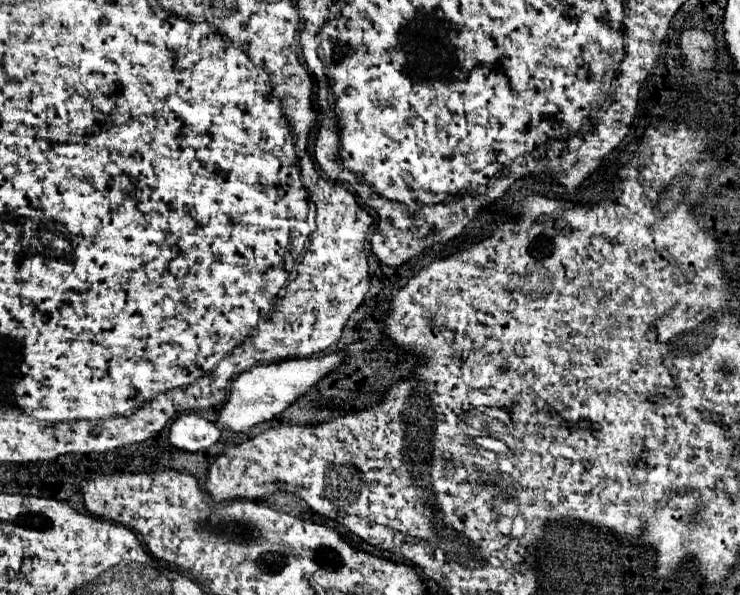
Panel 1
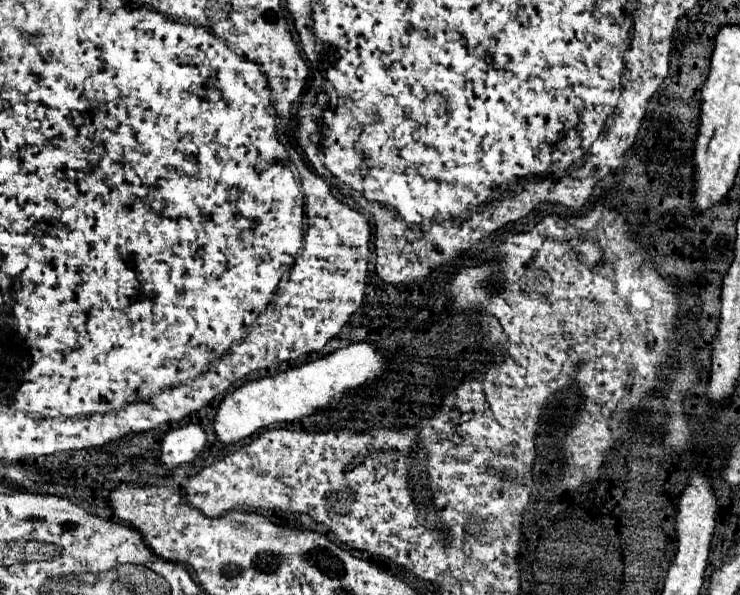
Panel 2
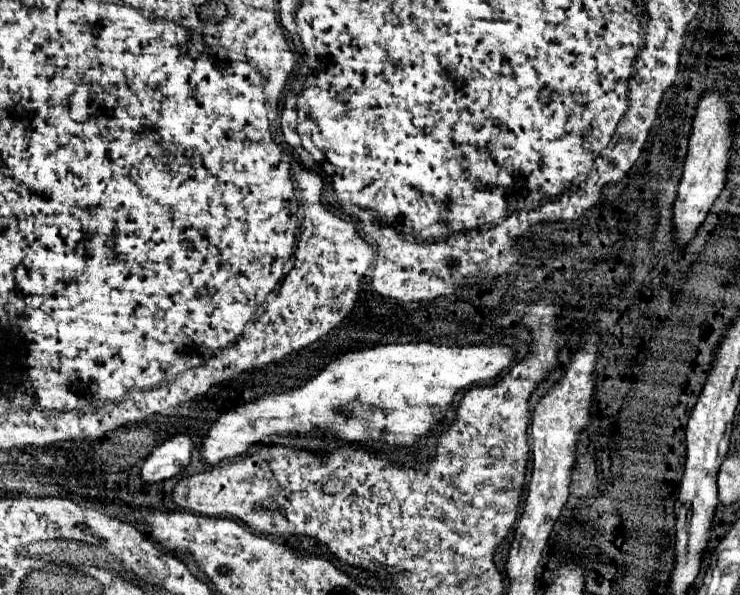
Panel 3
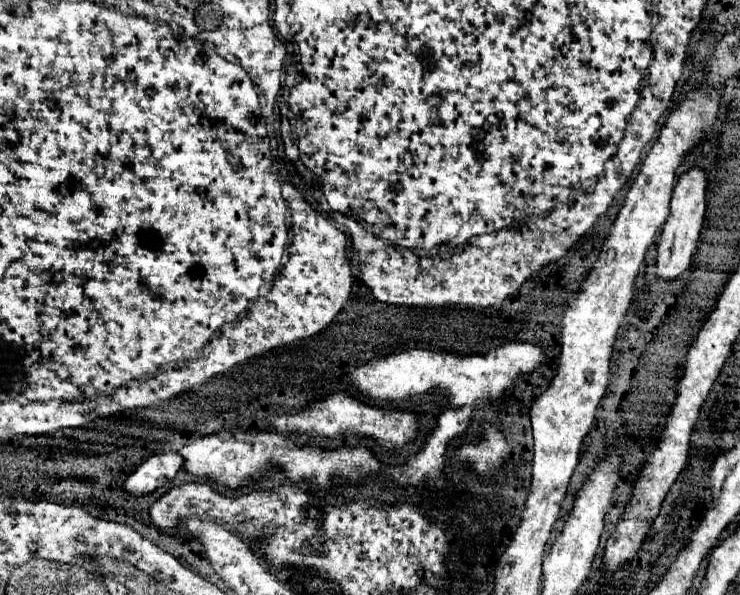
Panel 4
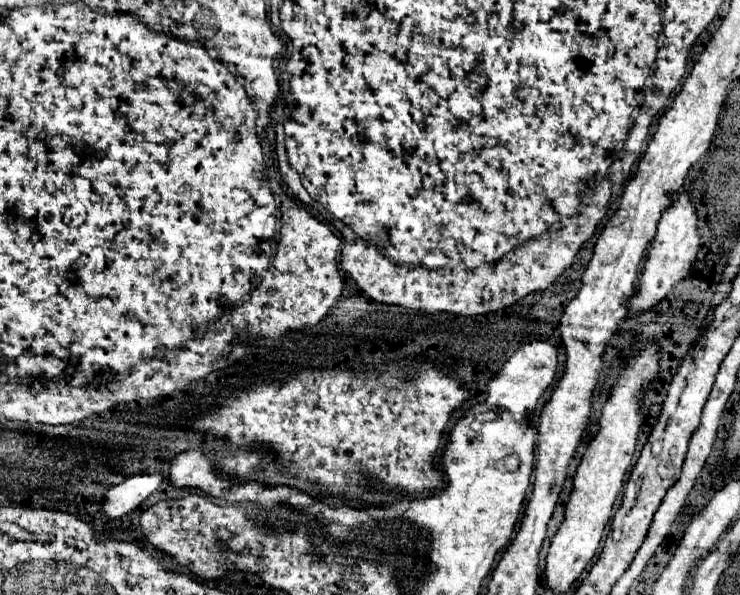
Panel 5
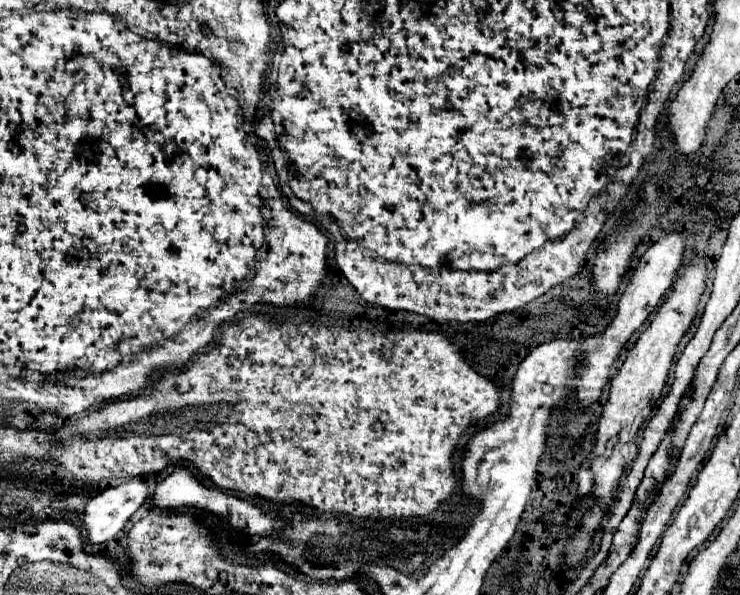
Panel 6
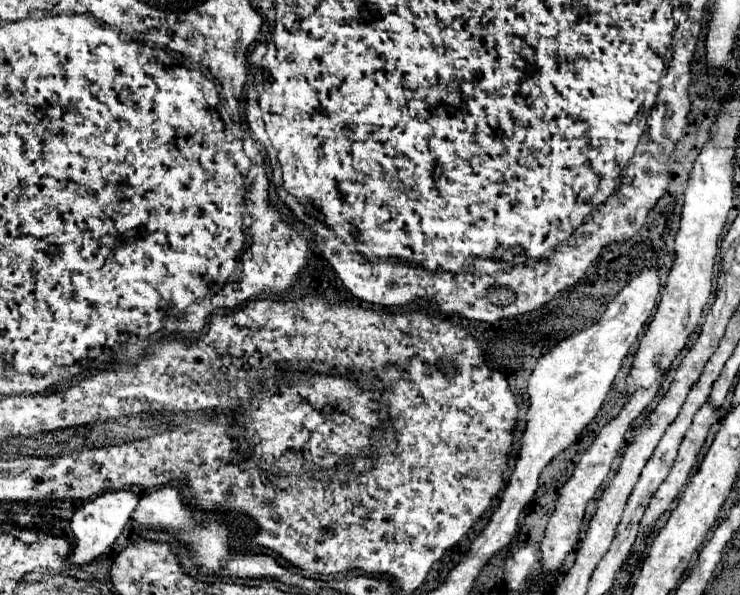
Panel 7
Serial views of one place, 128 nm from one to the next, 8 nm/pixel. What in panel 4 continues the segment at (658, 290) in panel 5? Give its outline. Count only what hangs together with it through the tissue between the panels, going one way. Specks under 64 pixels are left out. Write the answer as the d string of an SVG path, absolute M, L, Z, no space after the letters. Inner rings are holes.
M700 166L690 168L684 176L680 176L678 184L672 192L670 202L670 216L664 222L662 236L658 242L658 258L656 258L656 274L664 280L672 280L680 276L692 262L706 214L706 190L708 190L708 174Z

